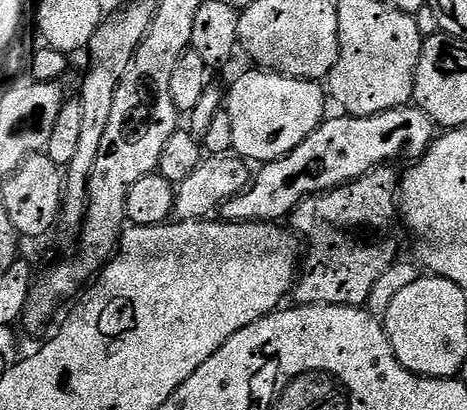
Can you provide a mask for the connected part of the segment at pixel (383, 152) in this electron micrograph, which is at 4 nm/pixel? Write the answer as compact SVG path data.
M416 105L388 109L384 113L368 117L345 113L339 116L339 119L327 118L311 135L304 137L304 141L296 145L292 153L271 163L261 164L257 168L258 171L253 172L250 186L222 204L221 218L232 223L274 223L285 220L308 197L343 187L346 183L364 177L369 171L393 164L395 162L393 159L398 159L401 155L411 155L411 160L414 161L421 159L423 153L434 144L436 138L436 124Z

